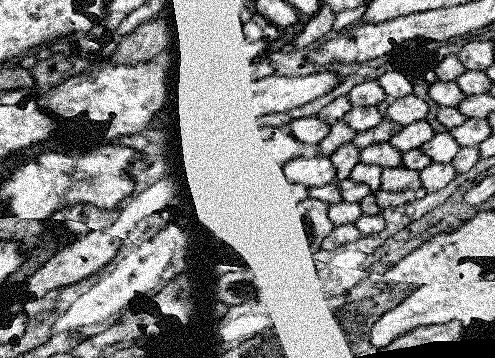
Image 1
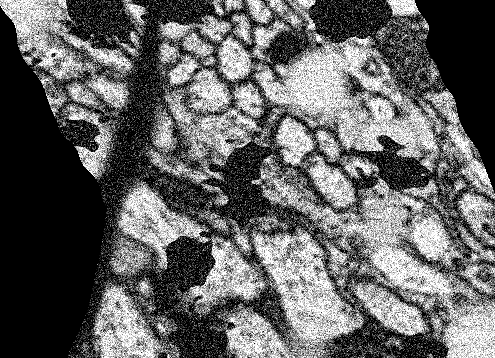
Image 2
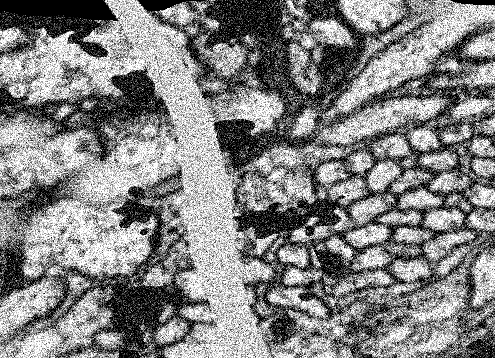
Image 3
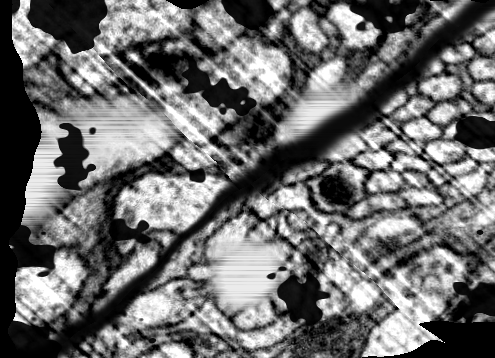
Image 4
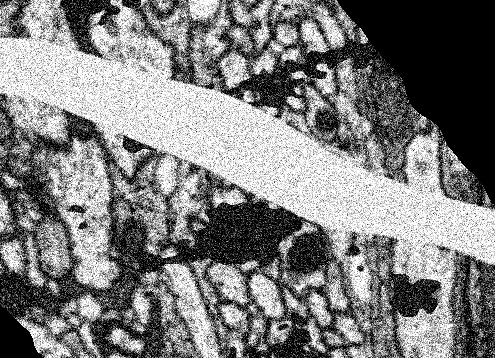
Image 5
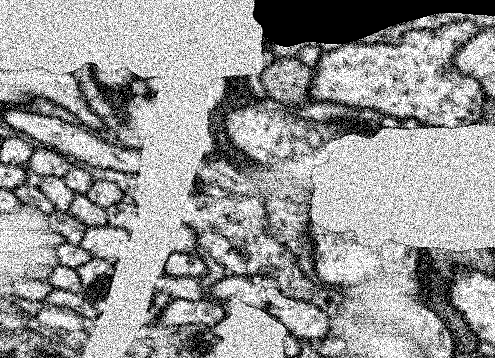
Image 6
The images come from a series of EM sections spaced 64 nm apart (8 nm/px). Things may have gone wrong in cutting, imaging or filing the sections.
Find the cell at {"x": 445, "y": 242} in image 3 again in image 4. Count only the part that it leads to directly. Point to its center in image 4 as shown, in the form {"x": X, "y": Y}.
{"x": 440, "y": 175}

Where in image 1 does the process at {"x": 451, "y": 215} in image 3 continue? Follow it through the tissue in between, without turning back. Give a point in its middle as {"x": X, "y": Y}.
{"x": 397, "y": 179}

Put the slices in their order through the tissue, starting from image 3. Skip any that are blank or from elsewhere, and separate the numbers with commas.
3, 6, 4, 2, 5, 1

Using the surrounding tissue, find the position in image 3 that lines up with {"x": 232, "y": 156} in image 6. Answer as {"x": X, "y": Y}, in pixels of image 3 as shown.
{"x": 268, "y": 138}

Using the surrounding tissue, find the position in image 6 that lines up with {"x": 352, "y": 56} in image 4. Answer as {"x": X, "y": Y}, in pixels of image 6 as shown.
{"x": 121, "y": 95}

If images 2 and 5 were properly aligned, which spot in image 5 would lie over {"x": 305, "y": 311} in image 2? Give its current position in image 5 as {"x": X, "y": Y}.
{"x": 112, "y": 44}

